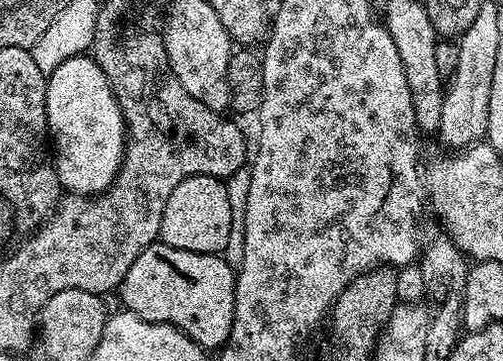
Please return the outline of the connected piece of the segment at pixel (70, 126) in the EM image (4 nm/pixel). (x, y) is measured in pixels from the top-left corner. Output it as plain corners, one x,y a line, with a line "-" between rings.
81,55
66,59
52,73
47,74
46,119
50,134
50,145
54,150
54,164
61,186
68,193
81,195
99,195
112,186
124,161
122,150
122,122
124,116
113,98
112,88
105,82
104,74
99,72
91,56

